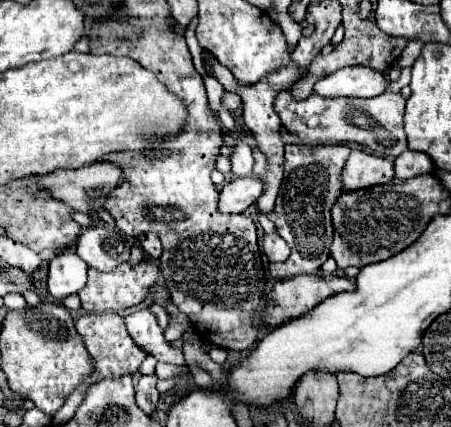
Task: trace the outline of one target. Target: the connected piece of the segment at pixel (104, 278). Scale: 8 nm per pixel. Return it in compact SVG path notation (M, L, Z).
M144 257L138 265L122 263L114 271L108 271L108 273L88 269L88 283L82 291L78 291L82 309L86 313L102 313L102 311L122 311L122 309L140 305L146 299L146 295L150 293L150 289L156 285L158 273L160 273L158 265L152 263L152 259L148 259L148 257Z

